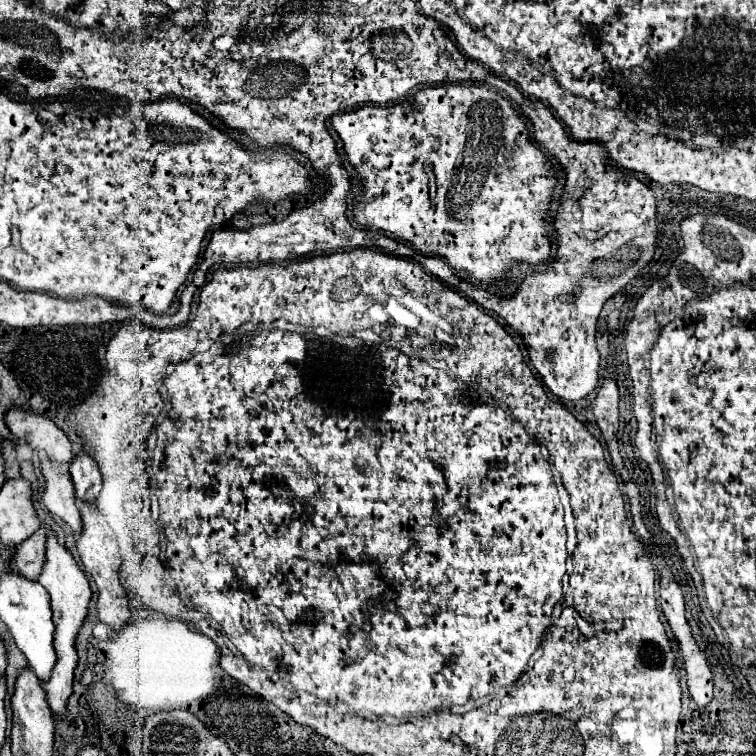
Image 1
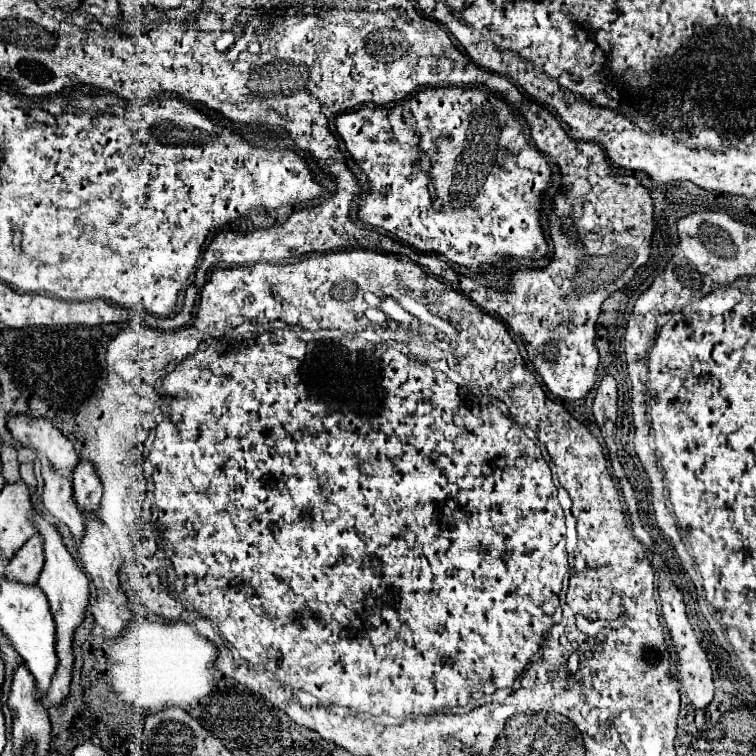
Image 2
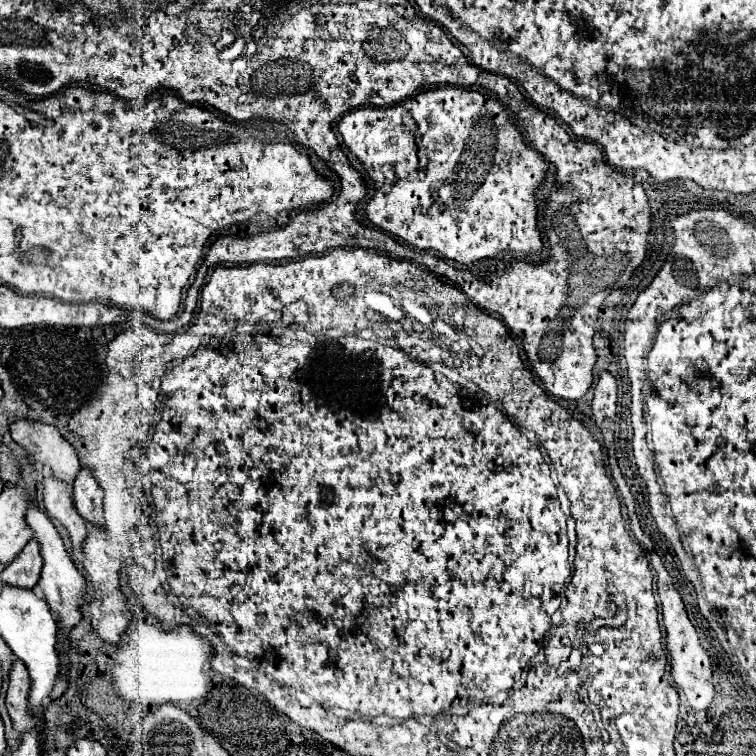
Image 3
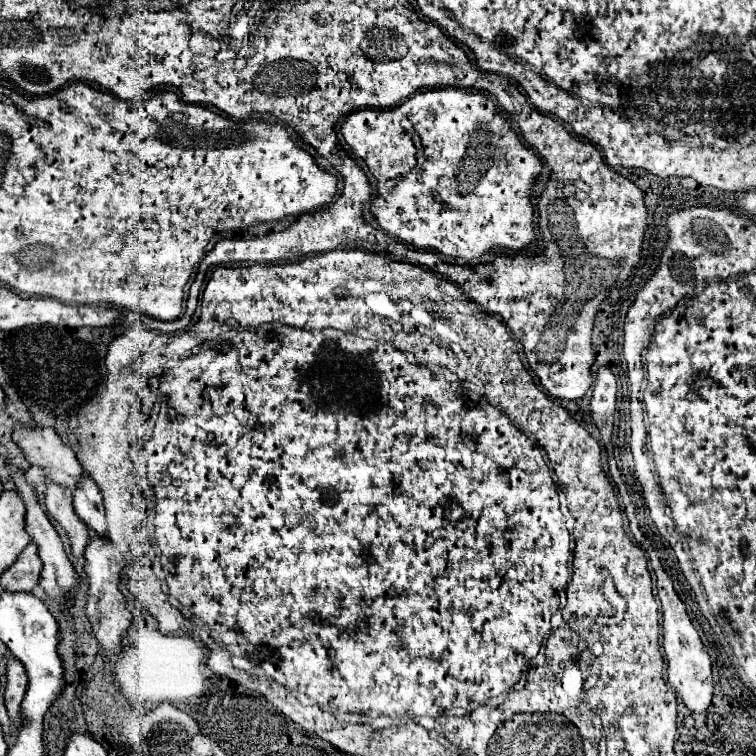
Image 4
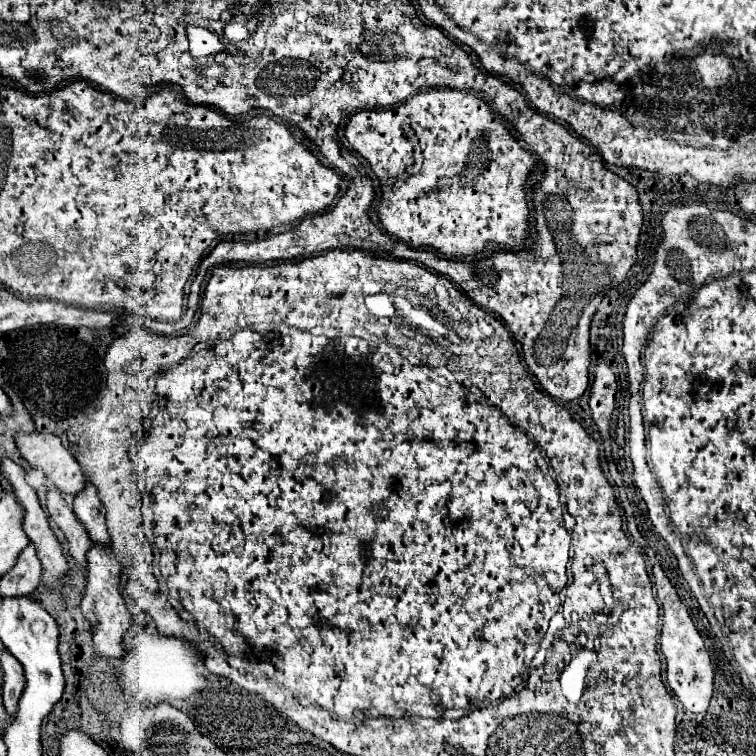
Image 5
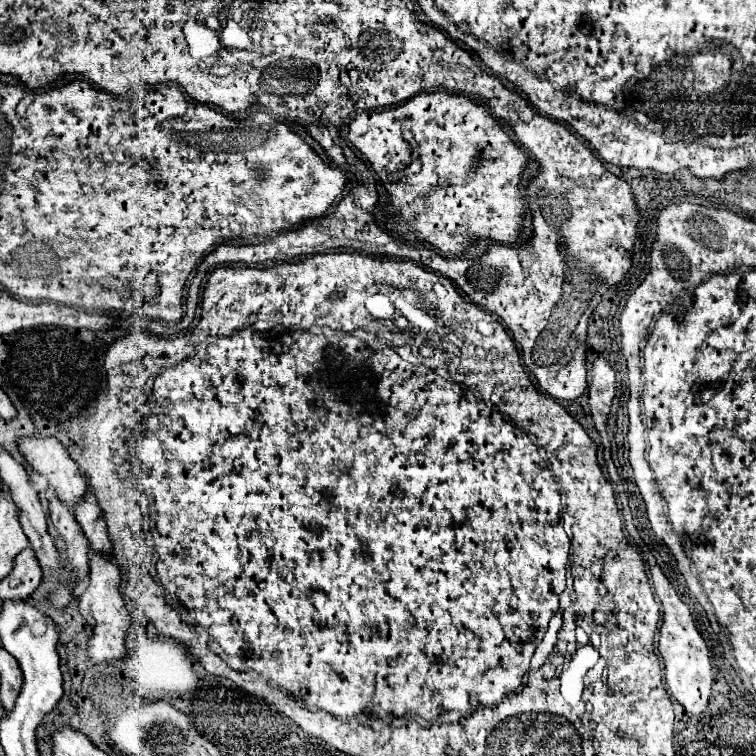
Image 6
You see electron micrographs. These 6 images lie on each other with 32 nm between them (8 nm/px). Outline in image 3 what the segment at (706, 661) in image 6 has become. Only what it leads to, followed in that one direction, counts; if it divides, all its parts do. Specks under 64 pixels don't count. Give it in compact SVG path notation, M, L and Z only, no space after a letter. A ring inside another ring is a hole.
M666 566L654 568L658 574L658 582L656 582L656 590L662 602L662 618L664 618L664 626L666 626L666 634L668 634L668 654L670 654L670 666L672 666L672 682L678 686L680 694L686 698L686 702L690 704L690 708L694 710L706 710L714 698L714 686L712 686L712 668L710 668L710 658L706 654L706 650L702 648L698 634L692 626L692 622L688 620L684 602L680 592L674 588L672 576L668 572Z

